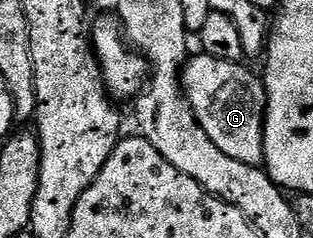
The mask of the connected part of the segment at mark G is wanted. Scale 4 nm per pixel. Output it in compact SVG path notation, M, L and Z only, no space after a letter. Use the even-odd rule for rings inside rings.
M202 52L188 57L186 66L181 71L183 95L190 102L201 128L205 128L205 136L225 152L225 156L233 156L233 160L241 160L241 164L262 167L264 165L265 144L263 143L263 119L265 117L265 87L258 73L246 70L243 62L217 60Z

